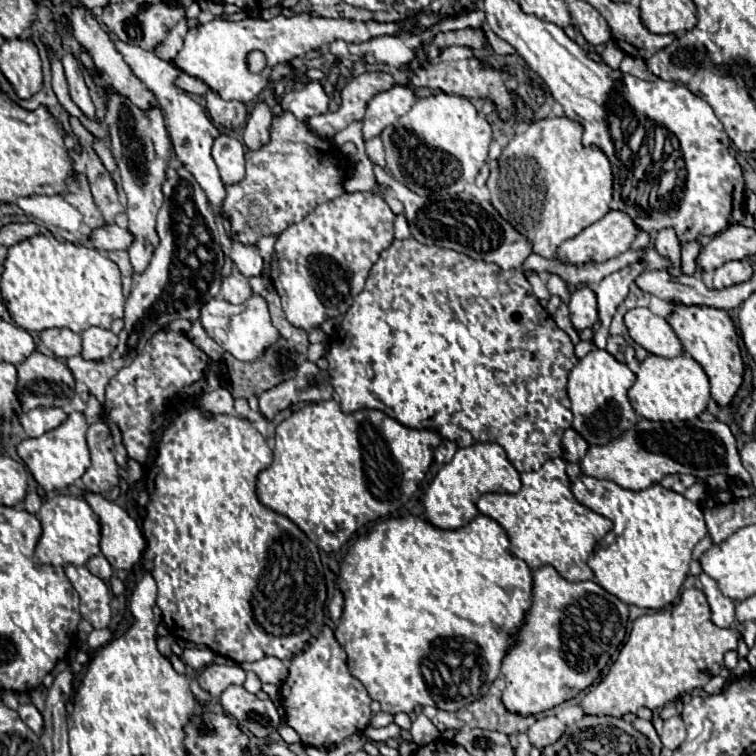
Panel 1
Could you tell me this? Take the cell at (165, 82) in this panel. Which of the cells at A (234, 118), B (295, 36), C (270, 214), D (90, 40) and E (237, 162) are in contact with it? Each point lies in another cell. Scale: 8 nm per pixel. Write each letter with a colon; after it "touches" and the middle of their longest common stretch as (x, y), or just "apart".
A: touches (216, 125)
B: touches (176, 66)
C: touches (225, 213)
D: touches (135, 73)
E: touches (215, 161)

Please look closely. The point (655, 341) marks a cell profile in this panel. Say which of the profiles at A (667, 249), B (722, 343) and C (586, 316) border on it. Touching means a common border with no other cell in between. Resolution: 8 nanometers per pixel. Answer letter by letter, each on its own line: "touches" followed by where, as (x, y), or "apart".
A: apart
B: touches (676, 335)
C: apart

